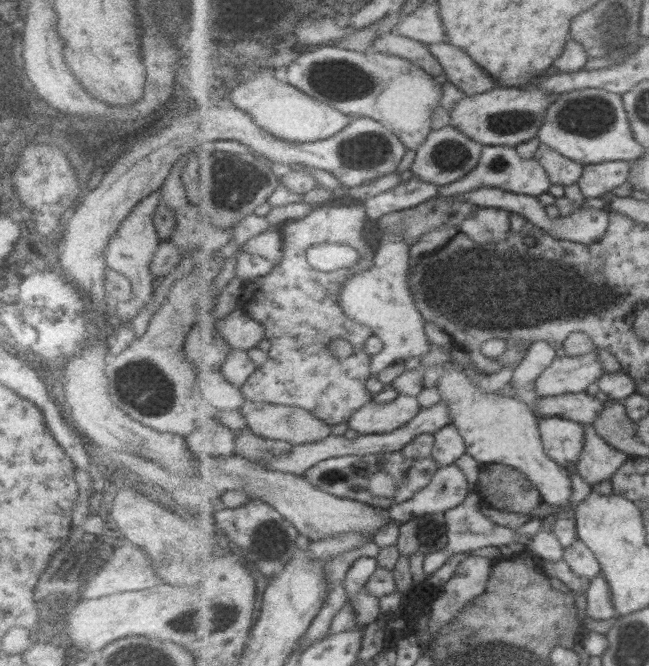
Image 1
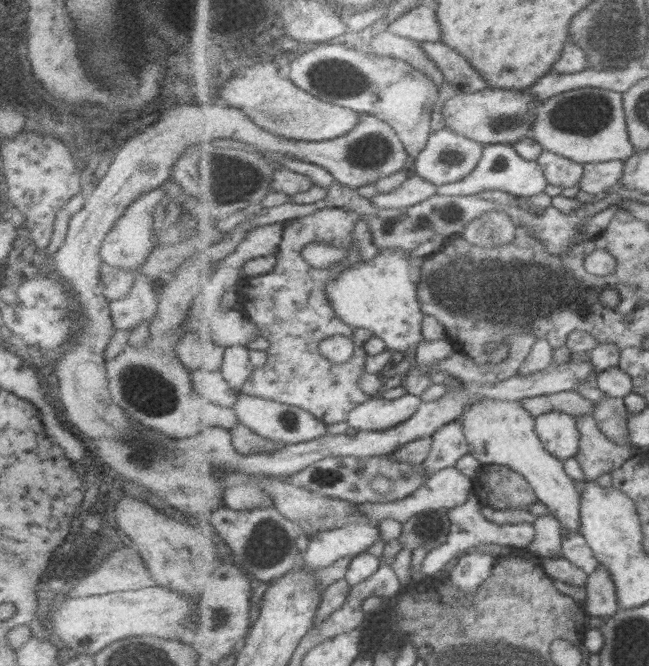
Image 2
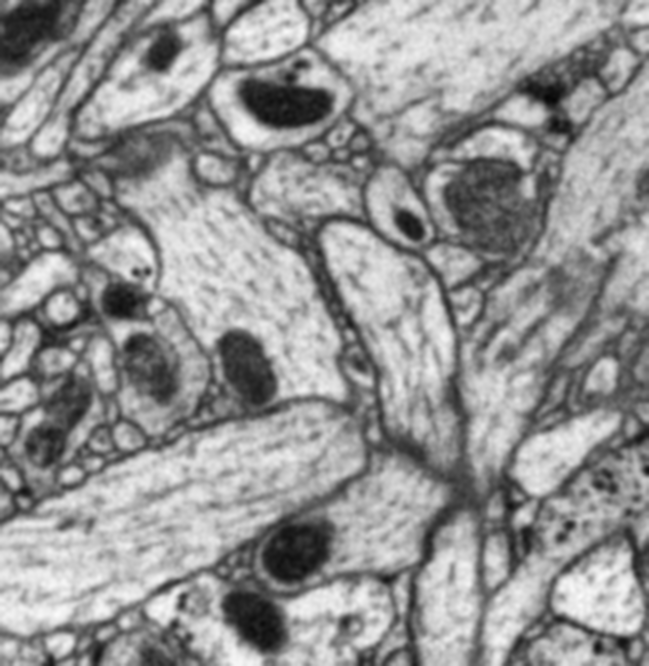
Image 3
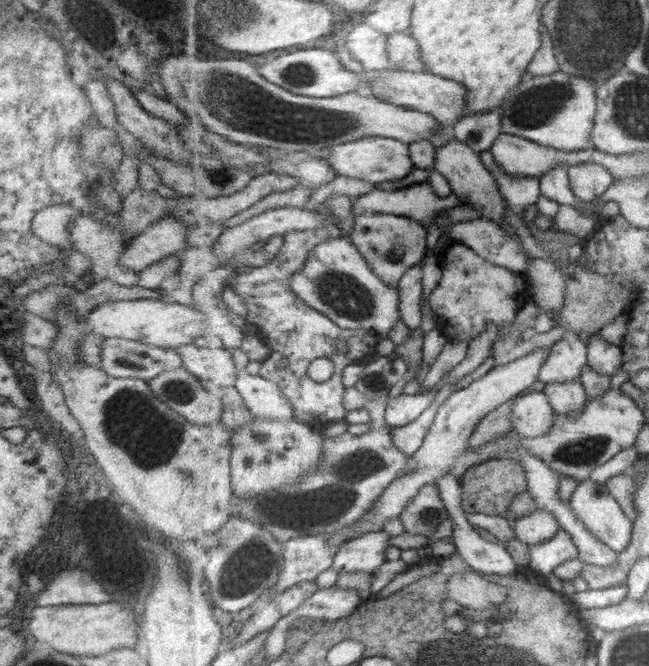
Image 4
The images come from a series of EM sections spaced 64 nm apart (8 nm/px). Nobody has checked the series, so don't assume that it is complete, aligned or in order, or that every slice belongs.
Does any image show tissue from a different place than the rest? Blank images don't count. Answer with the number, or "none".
3

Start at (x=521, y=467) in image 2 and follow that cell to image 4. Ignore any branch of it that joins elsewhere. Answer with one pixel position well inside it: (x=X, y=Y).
(x=543, y=483)

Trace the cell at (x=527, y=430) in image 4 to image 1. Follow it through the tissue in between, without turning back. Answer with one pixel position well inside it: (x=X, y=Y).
(x=564, y=440)

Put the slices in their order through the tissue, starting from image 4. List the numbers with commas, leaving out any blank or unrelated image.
4, 2, 1

